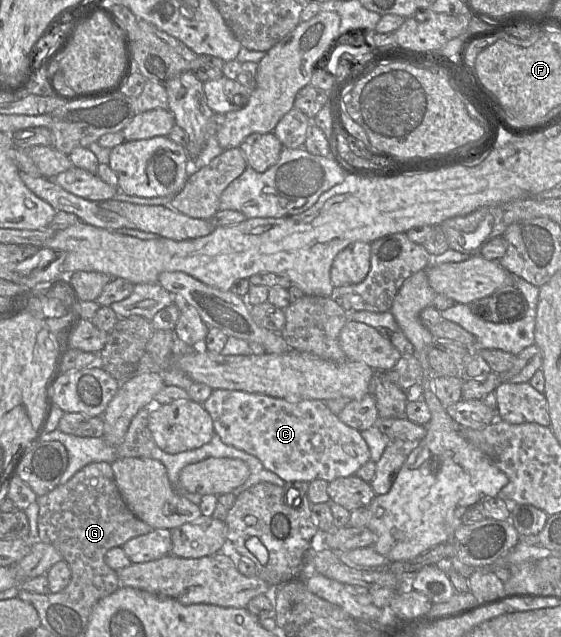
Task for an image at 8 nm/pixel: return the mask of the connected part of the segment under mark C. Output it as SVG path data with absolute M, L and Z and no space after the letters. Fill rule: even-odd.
M217 389L212 391L210 397L202 405L211 416L214 431L219 435L223 443L255 456L261 461L267 470L279 476L286 483L293 483L296 481L311 482L313 480L324 480L330 483L340 477L354 476L363 465L371 460L369 447L362 438L360 432L341 422L338 417L329 410L325 402L321 400L287 401L282 398L275 398L262 394L247 393L238 390Z

